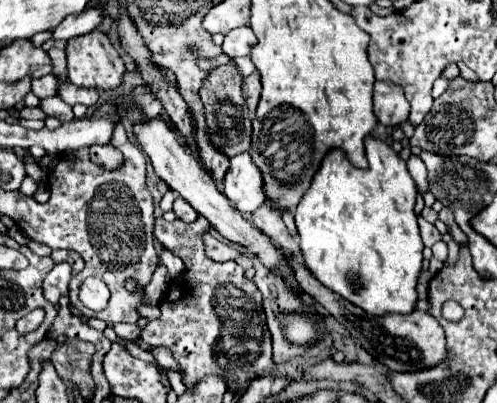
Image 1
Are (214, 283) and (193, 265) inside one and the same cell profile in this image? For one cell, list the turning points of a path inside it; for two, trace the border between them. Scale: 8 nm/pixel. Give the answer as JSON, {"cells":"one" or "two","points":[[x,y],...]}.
{"cells":"one","points":[[200,275]]}

